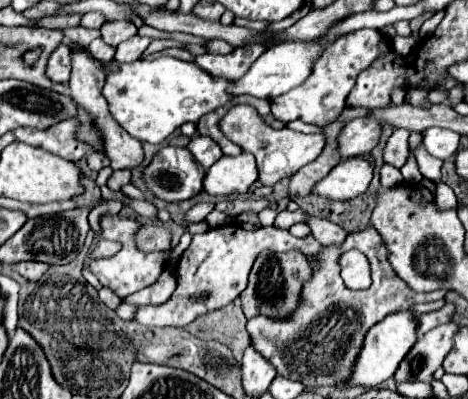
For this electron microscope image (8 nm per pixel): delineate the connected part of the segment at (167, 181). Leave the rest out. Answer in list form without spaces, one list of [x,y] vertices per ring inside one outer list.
[[[166,145],[144,171],[148,189],[162,201],[184,201],[202,191],[206,169],[194,161],[186,147]]]

